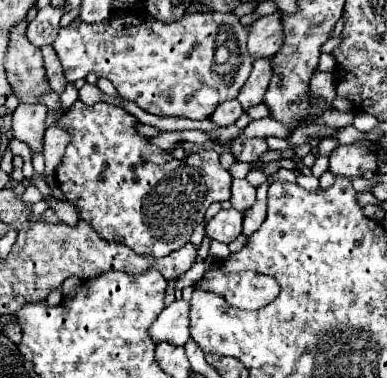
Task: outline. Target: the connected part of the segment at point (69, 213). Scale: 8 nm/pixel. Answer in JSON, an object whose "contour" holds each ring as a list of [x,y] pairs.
{"contour":[[[44,197],[44,201],[50,205],[50,209],[60,217],[62,223],[66,225],[76,225],[76,221],[80,219],[76,209],[70,205],[70,203],[62,203],[62,201],[56,201],[54,197]]]}

